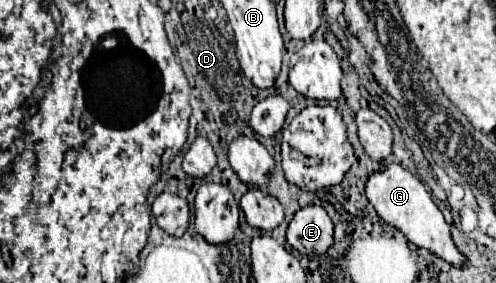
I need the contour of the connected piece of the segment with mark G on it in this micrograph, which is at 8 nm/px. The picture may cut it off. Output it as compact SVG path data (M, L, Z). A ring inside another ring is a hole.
M387 164L385 168L373 172L365 184L365 192L377 214L389 224L401 230L407 240L411 240L419 248L427 248L447 260L453 266L461 266L465 262L465 256L457 250L457 246L451 240L449 226L441 214L441 210L435 206L431 192L427 186L409 170L405 170L401 164Z

